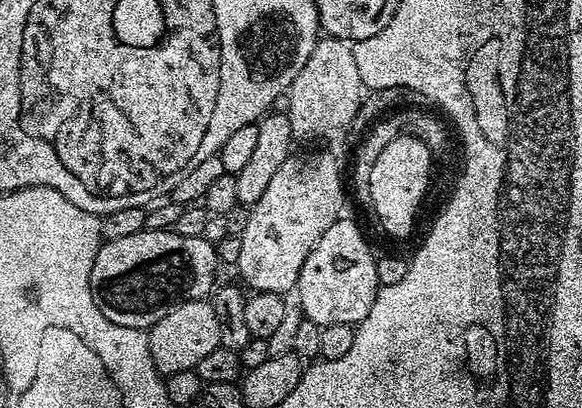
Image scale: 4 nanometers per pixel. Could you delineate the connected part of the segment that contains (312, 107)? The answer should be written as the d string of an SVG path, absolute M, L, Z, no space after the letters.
M320 37L313 52L309 52L309 60L305 60L305 66L301 68L301 72L297 72L290 90L285 95L285 113L293 128L293 136L300 143L311 142L314 138L331 138L334 134L349 129L351 121L358 116L359 109L363 106L363 94L365 95L365 87L357 73L357 60L353 60L352 43L340 38Z

